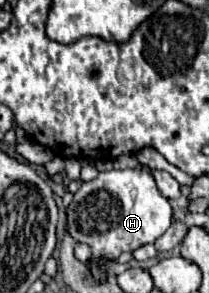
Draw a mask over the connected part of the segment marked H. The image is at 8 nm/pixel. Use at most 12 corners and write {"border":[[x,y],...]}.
{"border":[[147,166],[99,172],[67,208],[93,260],[153,244],[171,224]]}

